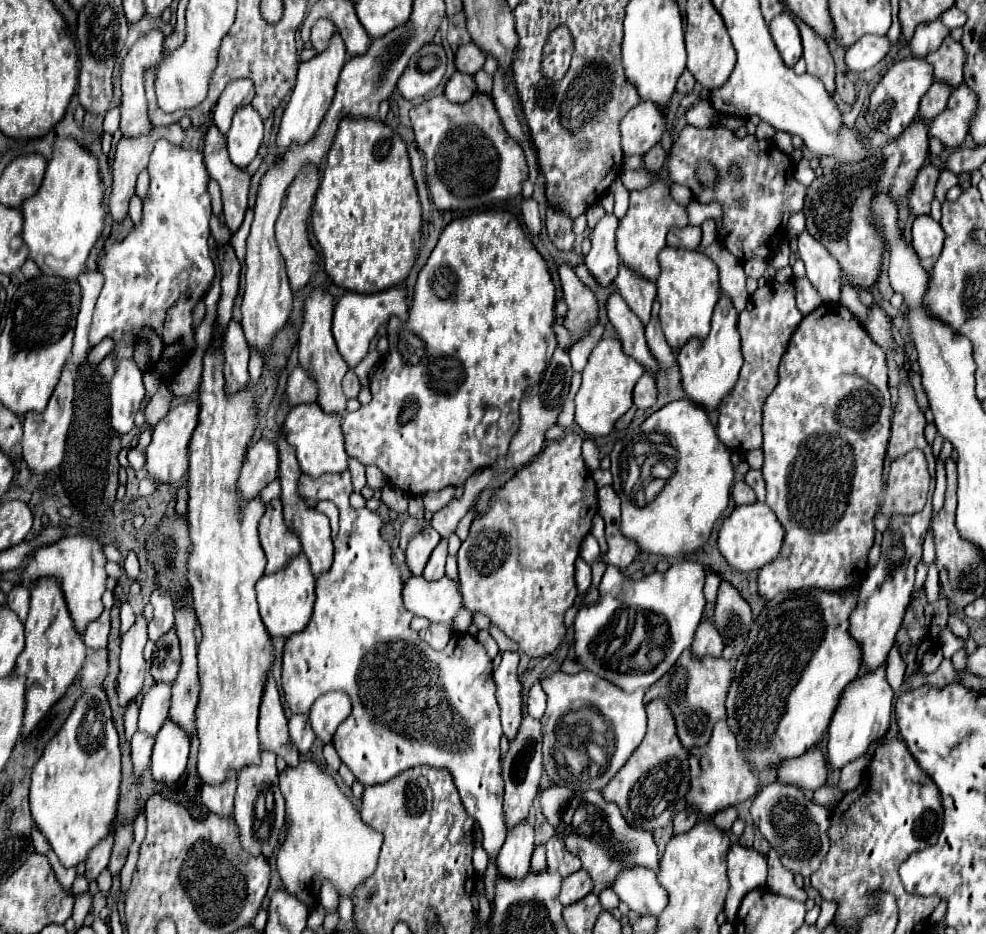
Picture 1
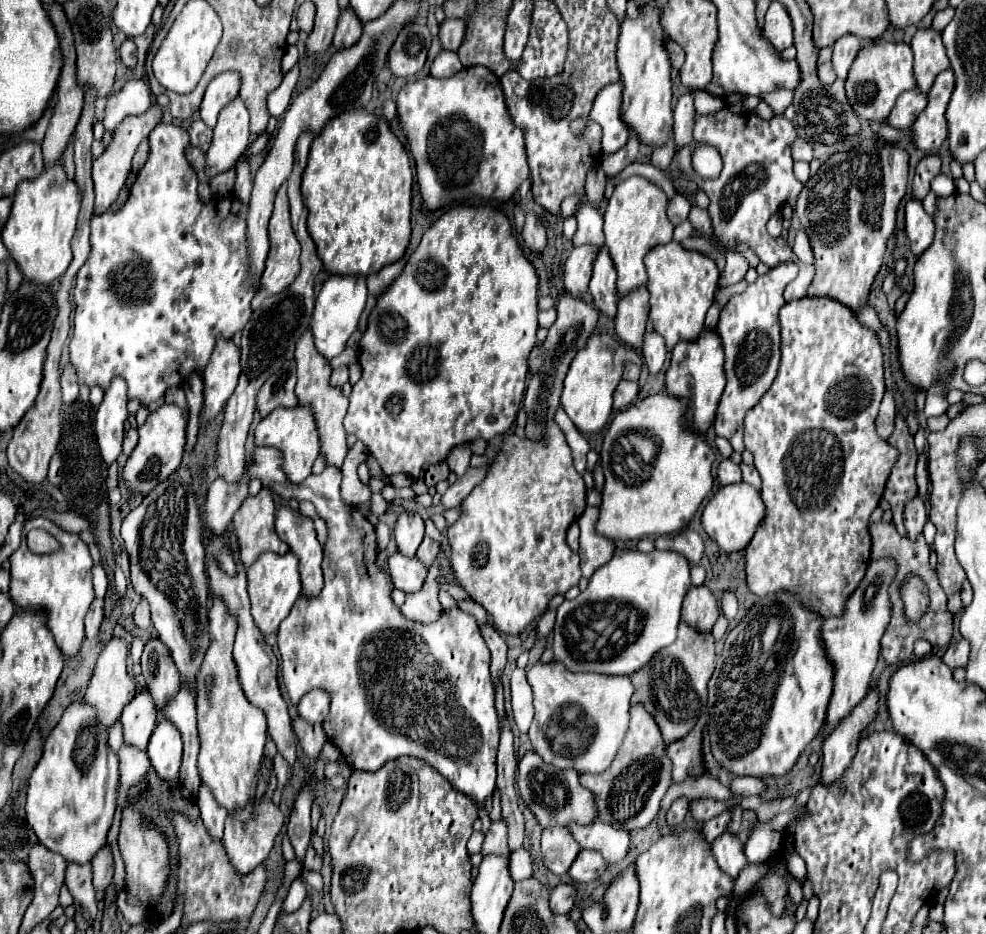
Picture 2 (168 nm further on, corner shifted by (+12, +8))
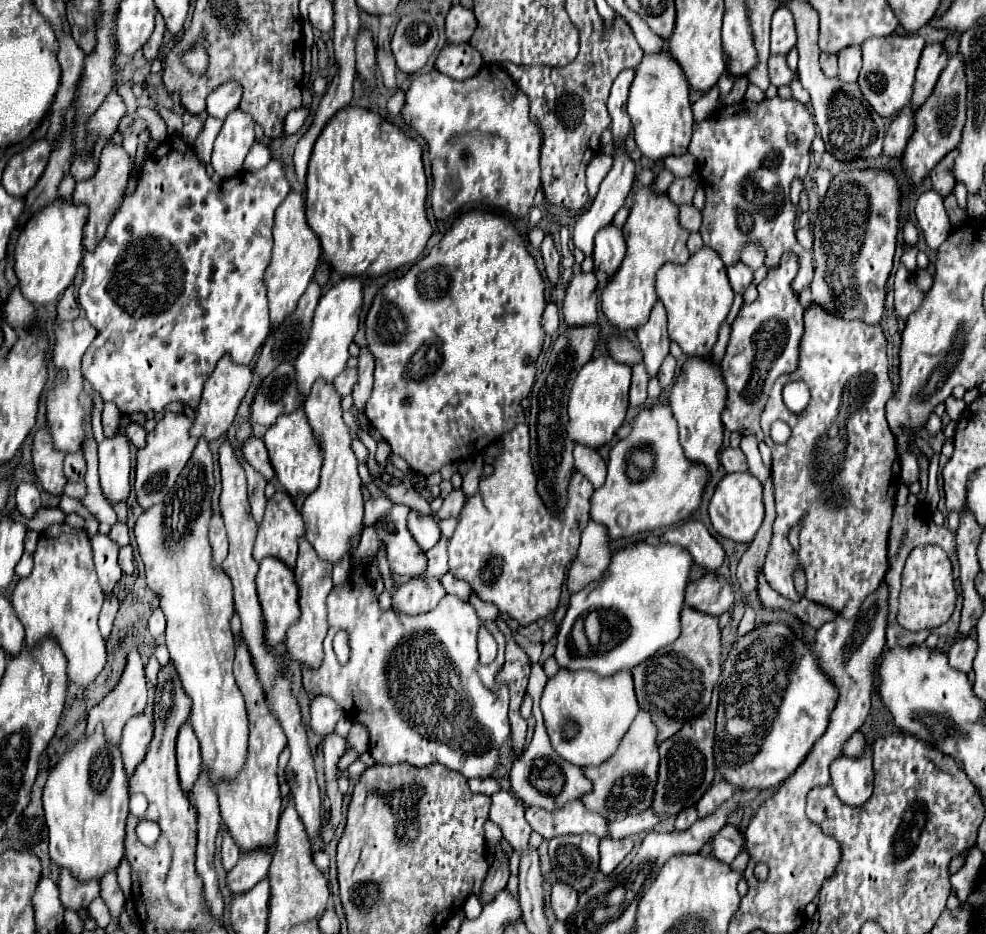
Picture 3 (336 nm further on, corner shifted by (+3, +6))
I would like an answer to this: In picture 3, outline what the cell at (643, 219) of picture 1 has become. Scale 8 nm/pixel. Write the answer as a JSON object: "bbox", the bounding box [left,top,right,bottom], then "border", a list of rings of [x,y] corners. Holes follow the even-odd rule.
{"bbox":[600,188,690,330],"border":[[[642,188],[634,194],[630,216],[624,224],[624,238],[628,244],[626,256],[620,268],[610,276],[602,290],[600,308],[606,318],[620,330],[636,330],[648,322],[650,310],[656,304],[654,278],[666,262],[684,264],[690,258],[686,240],[690,236],[678,222],[678,206],[672,204],[668,194],[654,194],[650,188]]]}

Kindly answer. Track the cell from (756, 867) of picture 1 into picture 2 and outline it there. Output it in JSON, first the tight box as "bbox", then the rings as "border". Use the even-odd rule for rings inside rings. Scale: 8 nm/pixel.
{"bbox":[713,832,749,878],"border":[[[723,832],[713,844],[713,854],[715,860],[719,864],[719,868],[723,870],[723,874],[727,874],[729,878],[737,878],[739,872],[749,864],[747,856],[745,856],[745,848],[739,842],[737,836],[733,836],[731,832]]]}

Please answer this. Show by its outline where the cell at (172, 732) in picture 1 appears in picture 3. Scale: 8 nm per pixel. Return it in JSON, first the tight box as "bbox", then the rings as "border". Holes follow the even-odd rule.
{"bbox":[176,722,202,792],"border":[[[186,722],[180,728],[178,742],[176,742],[176,758],[178,758],[178,776],[180,776],[182,790],[190,792],[192,784],[196,782],[200,768],[202,768],[200,744],[198,744],[198,738],[196,738],[190,722]]]}

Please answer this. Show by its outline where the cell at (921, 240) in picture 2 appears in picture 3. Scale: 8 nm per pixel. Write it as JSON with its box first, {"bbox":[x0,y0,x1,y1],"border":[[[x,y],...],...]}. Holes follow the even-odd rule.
{"bbox":[916,190,952,248],"border":[[[934,190],[924,192],[916,202],[918,226],[922,228],[924,240],[930,248],[938,248],[952,232],[952,226],[948,222],[942,202],[944,202],[944,198]]]}

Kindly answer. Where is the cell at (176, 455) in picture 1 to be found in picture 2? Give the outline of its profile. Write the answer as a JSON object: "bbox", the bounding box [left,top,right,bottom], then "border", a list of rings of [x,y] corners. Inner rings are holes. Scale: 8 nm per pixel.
{"bbox":[123,404,187,494],"border":[[[177,404],[159,406],[149,414],[145,424],[137,428],[139,442],[123,468],[123,476],[131,484],[133,492],[149,494],[159,482],[169,478],[179,468],[183,448],[185,448],[185,428],[187,428],[187,418]]]}

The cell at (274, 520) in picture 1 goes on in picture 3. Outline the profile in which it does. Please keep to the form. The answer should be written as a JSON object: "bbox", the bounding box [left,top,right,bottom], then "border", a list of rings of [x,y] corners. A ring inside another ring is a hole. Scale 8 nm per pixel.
{"bbox":[254,490,304,568],"border":[[[278,490],[274,498],[268,500],[264,520],[258,528],[254,560],[260,562],[266,556],[280,558],[288,568],[296,566],[298,540],[304,536],[304,520],[294,506],[294,500]]]}

